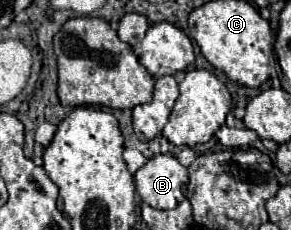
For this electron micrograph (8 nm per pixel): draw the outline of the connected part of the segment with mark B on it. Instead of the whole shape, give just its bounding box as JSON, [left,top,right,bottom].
[133,154,189,208]

